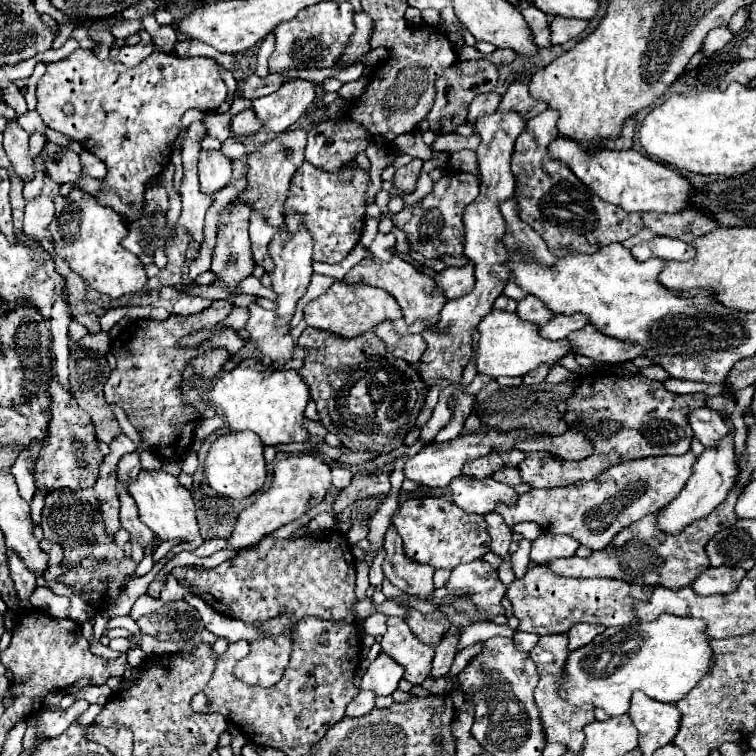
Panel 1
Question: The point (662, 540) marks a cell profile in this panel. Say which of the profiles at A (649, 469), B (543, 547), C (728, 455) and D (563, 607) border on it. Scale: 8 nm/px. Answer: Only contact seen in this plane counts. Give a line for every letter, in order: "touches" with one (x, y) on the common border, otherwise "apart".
A: touches (624, 527)
B: touches (559, 558)
C: touches (695, 520)
D: touches (596, 577)

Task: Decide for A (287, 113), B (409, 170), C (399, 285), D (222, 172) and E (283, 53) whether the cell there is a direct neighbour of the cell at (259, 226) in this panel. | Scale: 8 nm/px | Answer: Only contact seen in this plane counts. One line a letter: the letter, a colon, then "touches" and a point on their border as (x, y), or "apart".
A: apart
B: apart
C: apart
D: apart
E: apart

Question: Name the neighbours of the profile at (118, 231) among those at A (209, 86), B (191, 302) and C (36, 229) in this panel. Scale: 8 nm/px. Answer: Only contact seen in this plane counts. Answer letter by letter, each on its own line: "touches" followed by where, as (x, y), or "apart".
A: touches (112, 208)
B: apart
C: touches (50, 226)

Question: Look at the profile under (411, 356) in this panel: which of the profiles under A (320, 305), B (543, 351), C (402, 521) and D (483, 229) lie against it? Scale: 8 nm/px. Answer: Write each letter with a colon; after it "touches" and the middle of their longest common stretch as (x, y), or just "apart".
A: touches (392, 326)
B: apart
C: apart
D: touches (425, 348)

